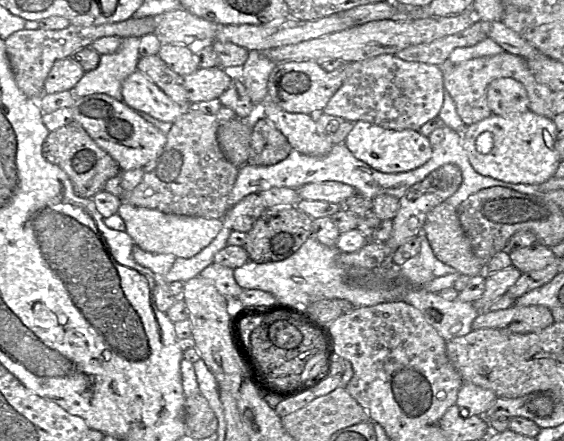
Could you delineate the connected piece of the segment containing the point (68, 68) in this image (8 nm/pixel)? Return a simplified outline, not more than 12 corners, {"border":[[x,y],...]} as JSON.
{"border":[[72,58],[55,62],[44,92],[72,90],[85,71]]}

